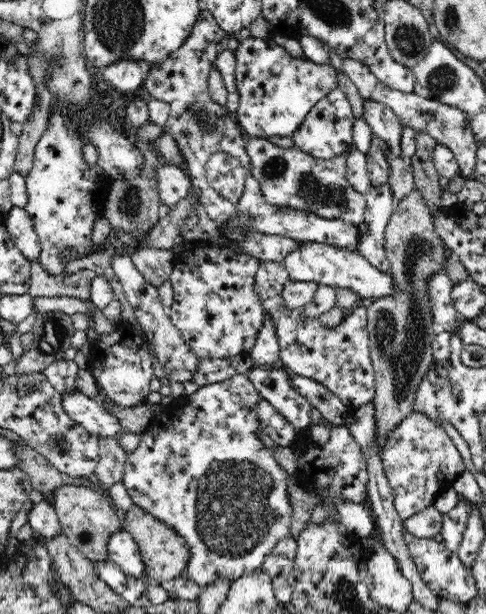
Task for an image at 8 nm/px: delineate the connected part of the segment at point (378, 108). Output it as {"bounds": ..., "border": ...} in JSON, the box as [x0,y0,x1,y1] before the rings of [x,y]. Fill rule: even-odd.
{"bounds":[363,100,404,157],"border":[[[365,100],[363,118],[371,126],[374,135],[383,140],[395,156],[402,157],[401,136],[404,125],[396,113],[383,103]]]}

